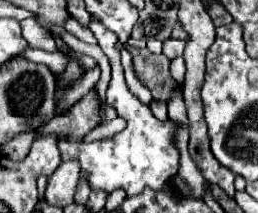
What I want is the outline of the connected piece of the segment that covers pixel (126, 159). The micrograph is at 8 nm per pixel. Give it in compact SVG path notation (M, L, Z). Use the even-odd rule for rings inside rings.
M91 19L89 29L97 37L99 47L103 53L109 57L113 73L111 73L111 83L106 93L106 104L114 107L118 116L123 117L127 122L127 127L117 133L111 139L101 139L95 143L69 143L69 141L59 141L61 157L63 161L67 159L79 159L81 163L81 173L89 173L89 183L93 189L103 189L111 193L117 187L123 187L127 195L137 195L145 187L151 189L173 189L173 175L179 171L179 149L175 145L175 133L179 129L179 123L173 119L159 121L149 105L143 105L141 101L127 87L125 77L123 77L123 67L119 61L119 51L115 49L117 35L107 31L101 23ZM137 99L137 101L135 101Z

